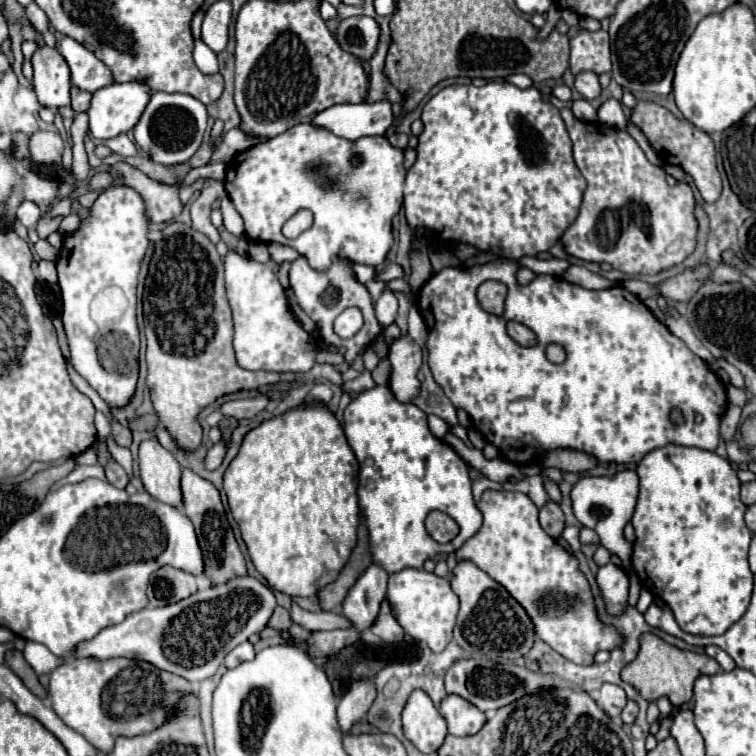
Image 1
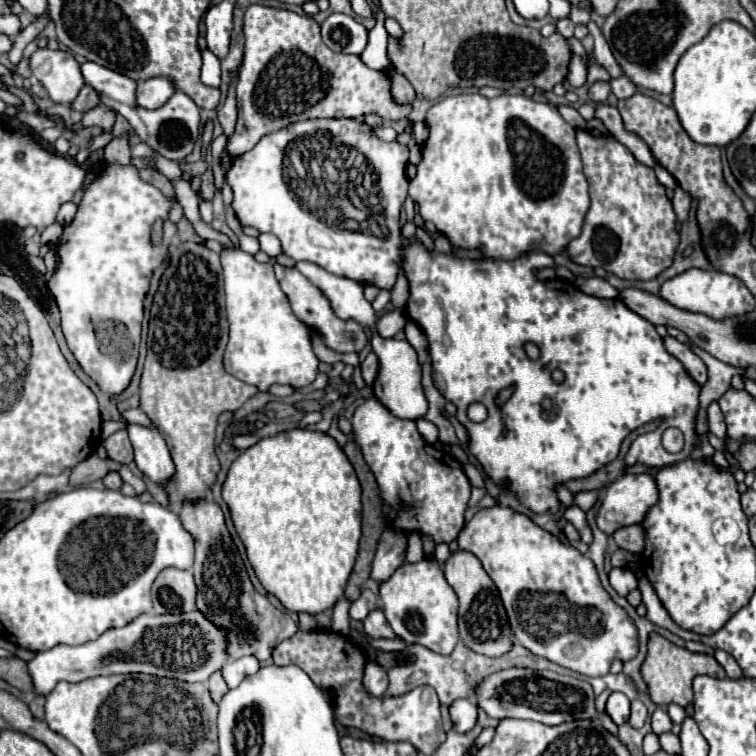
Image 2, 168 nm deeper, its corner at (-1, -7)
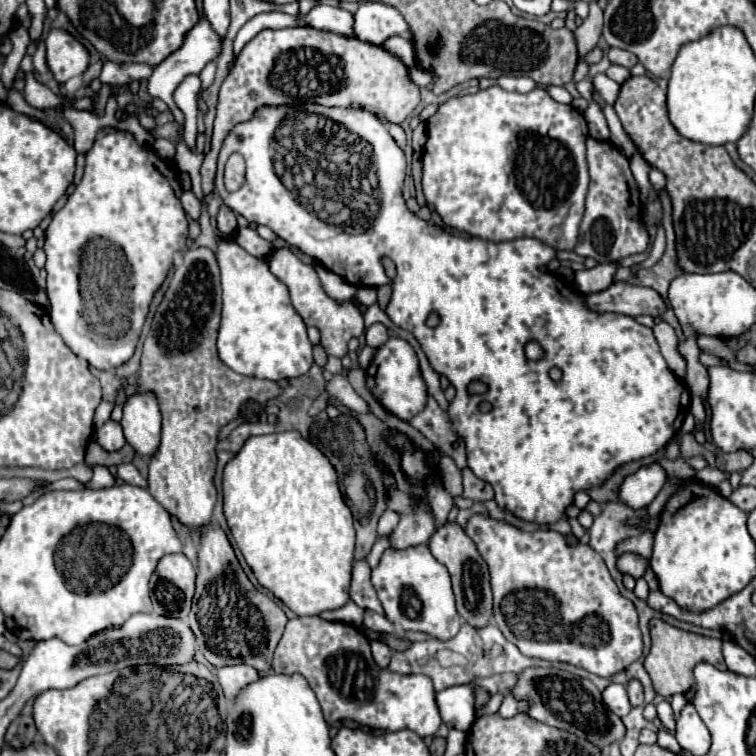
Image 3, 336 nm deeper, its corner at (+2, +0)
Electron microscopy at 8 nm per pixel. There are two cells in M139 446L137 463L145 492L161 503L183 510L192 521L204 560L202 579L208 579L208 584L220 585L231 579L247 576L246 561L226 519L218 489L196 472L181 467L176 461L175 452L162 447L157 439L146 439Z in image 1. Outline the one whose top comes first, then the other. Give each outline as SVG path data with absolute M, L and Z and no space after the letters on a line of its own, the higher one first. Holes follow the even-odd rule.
M146 439L139 445L139 478L144 490L157 501L183 510L181 472L175 452L160 445L157 439Z
M183 468L181 472L181 494L183 512L192 521L200 550L204 560L202 579L208 579L206 583L220 585L231 579L247 576L246 561L226 519L226 513L222 506L221 495L207 479L203 479L196 472Z

